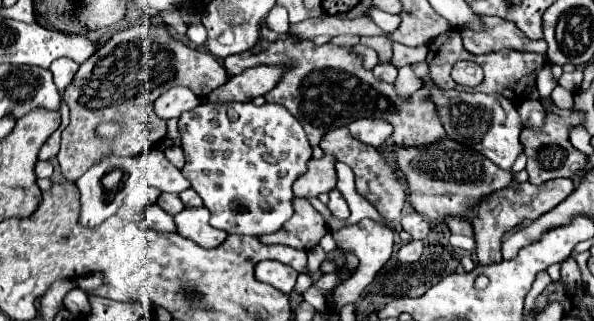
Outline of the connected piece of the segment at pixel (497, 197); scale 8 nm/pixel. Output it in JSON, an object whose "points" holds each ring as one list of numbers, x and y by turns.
{"points":[[555,178,545,184,533,186,529,182,513,182,511,186,505,186,499,190,499,194,491,194,491,198,483,198,479,202,479,218,475,218,475,240,477,240,477,258,479,264,491,264,501,260,501,238,507,230,523,224,525,220,535,220,541,214,547,214,553,210,559,202,563,202,571,192,575,184,571,178]]}

